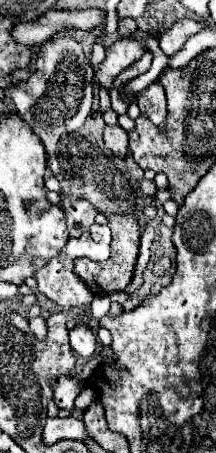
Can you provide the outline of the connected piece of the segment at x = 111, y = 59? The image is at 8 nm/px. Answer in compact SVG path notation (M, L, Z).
M121 38L121 40L117 40L113 46L107 48L107 56L101 62L99 70L95 72L97 82L105 90L111 90L113 80L125 68L129 68L133 62L137 62L141 58L143 50L145 50L145 44L141 40L135 40L135 38Z

